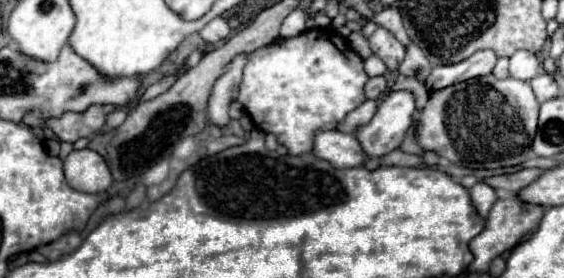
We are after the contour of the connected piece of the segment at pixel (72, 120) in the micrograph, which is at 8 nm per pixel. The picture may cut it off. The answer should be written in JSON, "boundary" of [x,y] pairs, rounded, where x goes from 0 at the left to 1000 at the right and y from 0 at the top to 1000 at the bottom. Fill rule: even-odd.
{"boundary":[[[160,378],[145,406],[117,399],[110,421],[89,421],[82,435],[71,435],[67,399],[50,399],[43,421],[43,442],[53,457],[78,450],[99,478],[106,507],[131,514],[142,493],[163,493],[188,450],[188,406],[181,378]]]}

